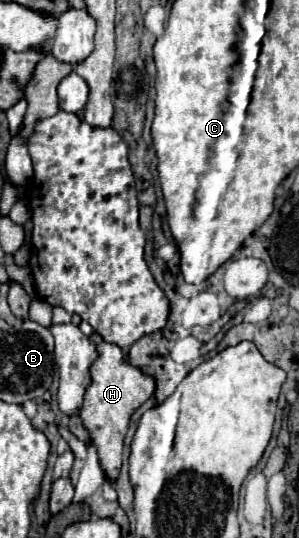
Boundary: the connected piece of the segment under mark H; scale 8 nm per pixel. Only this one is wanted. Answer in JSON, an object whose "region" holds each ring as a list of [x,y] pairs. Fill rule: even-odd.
{"region":[[[98,332],[90,334],[90,340],[96,344],[98,358],[90,366],[90,386],[84,394],[84,404],[80,408],[82,426],[90,434],[90,442],[96,448],[100,468],[104,470],[108,480],[118,478],[122,466],[122,444],[130,426],[130,416],[136,408],[140,408],[156,390],[154,378],[140,368],[128,362],[128,356],[120,346],[104,342]]]}

